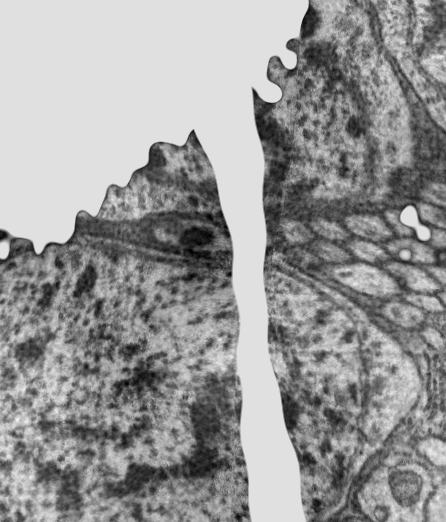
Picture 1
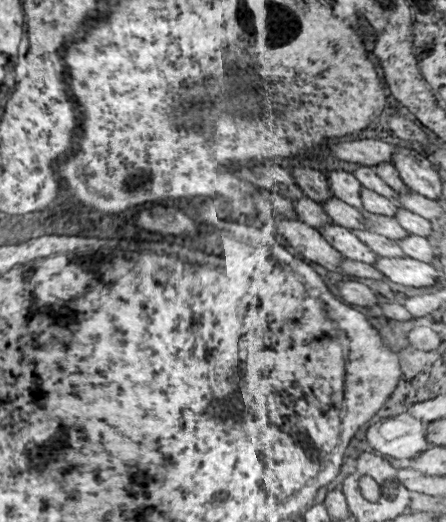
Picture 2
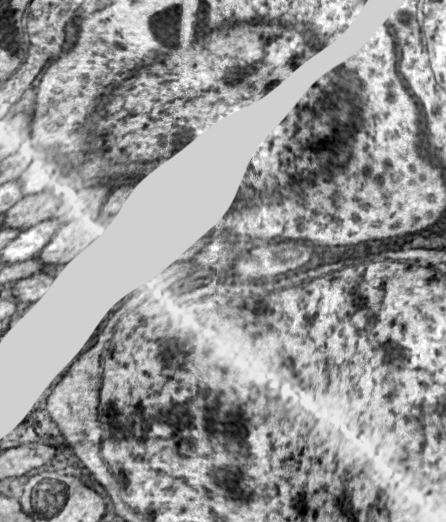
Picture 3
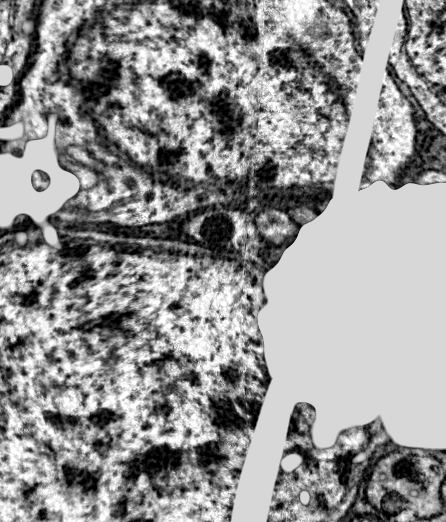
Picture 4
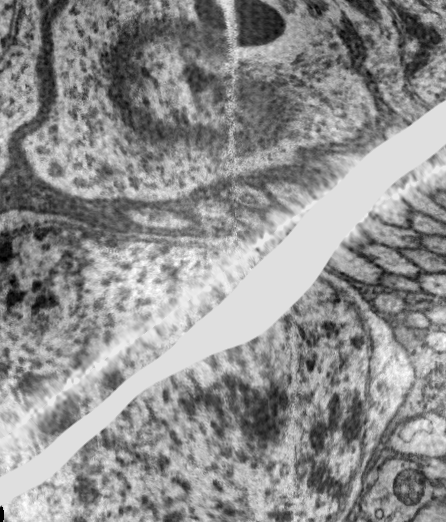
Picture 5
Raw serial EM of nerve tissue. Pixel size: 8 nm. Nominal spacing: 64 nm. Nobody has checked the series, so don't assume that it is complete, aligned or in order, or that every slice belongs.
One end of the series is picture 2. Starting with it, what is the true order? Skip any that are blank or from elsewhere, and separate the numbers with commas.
2, 5, 3, 1, 4

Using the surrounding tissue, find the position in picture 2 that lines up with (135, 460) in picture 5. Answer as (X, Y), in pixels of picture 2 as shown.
(126, 479)

